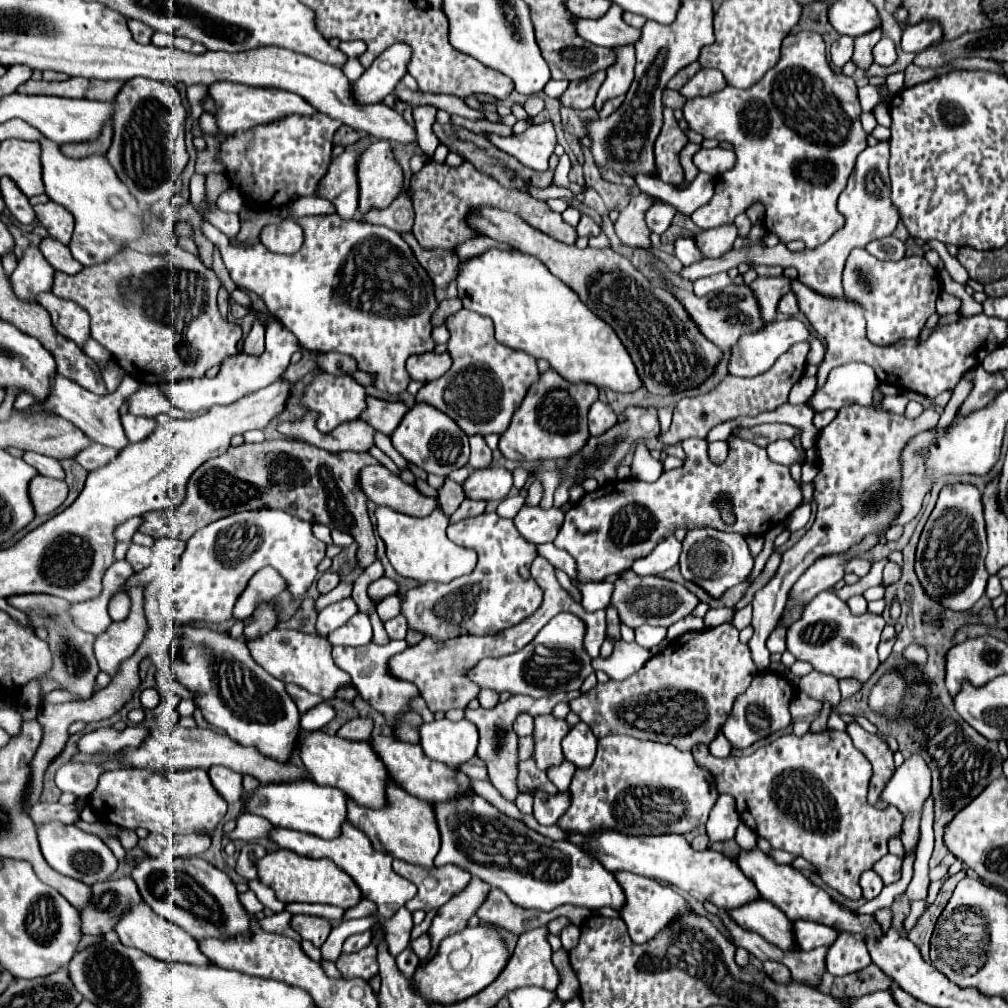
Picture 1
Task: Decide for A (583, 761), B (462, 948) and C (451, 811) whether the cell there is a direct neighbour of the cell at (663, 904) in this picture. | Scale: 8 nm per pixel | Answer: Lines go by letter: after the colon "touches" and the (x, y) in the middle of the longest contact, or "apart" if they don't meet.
A: apart
B: apart
C: touches (621, 890)

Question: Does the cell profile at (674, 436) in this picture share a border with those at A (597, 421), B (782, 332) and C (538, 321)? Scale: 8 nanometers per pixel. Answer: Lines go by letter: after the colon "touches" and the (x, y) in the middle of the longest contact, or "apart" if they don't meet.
A: apart
B: touches (776, 360)
C: apart

